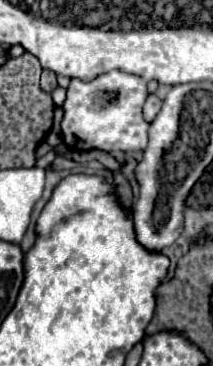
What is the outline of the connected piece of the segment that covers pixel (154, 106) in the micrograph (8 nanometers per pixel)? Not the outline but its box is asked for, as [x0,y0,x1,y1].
[144,94,162,122]

